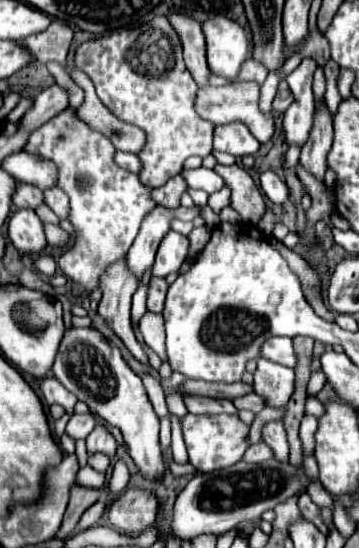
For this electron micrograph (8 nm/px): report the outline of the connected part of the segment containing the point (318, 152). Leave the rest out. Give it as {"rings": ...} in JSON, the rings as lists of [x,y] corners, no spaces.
{"rings":[[[324,107],[314,117],[314,129],[310,133],[308,143],[300,151],[300,163],[302,167],[314,175],[318,181],[324,181],[324,173],[328,169],[326,155],[330,153],[334,141],[334,129],[332,129],[332,117],[330,111]]]}

